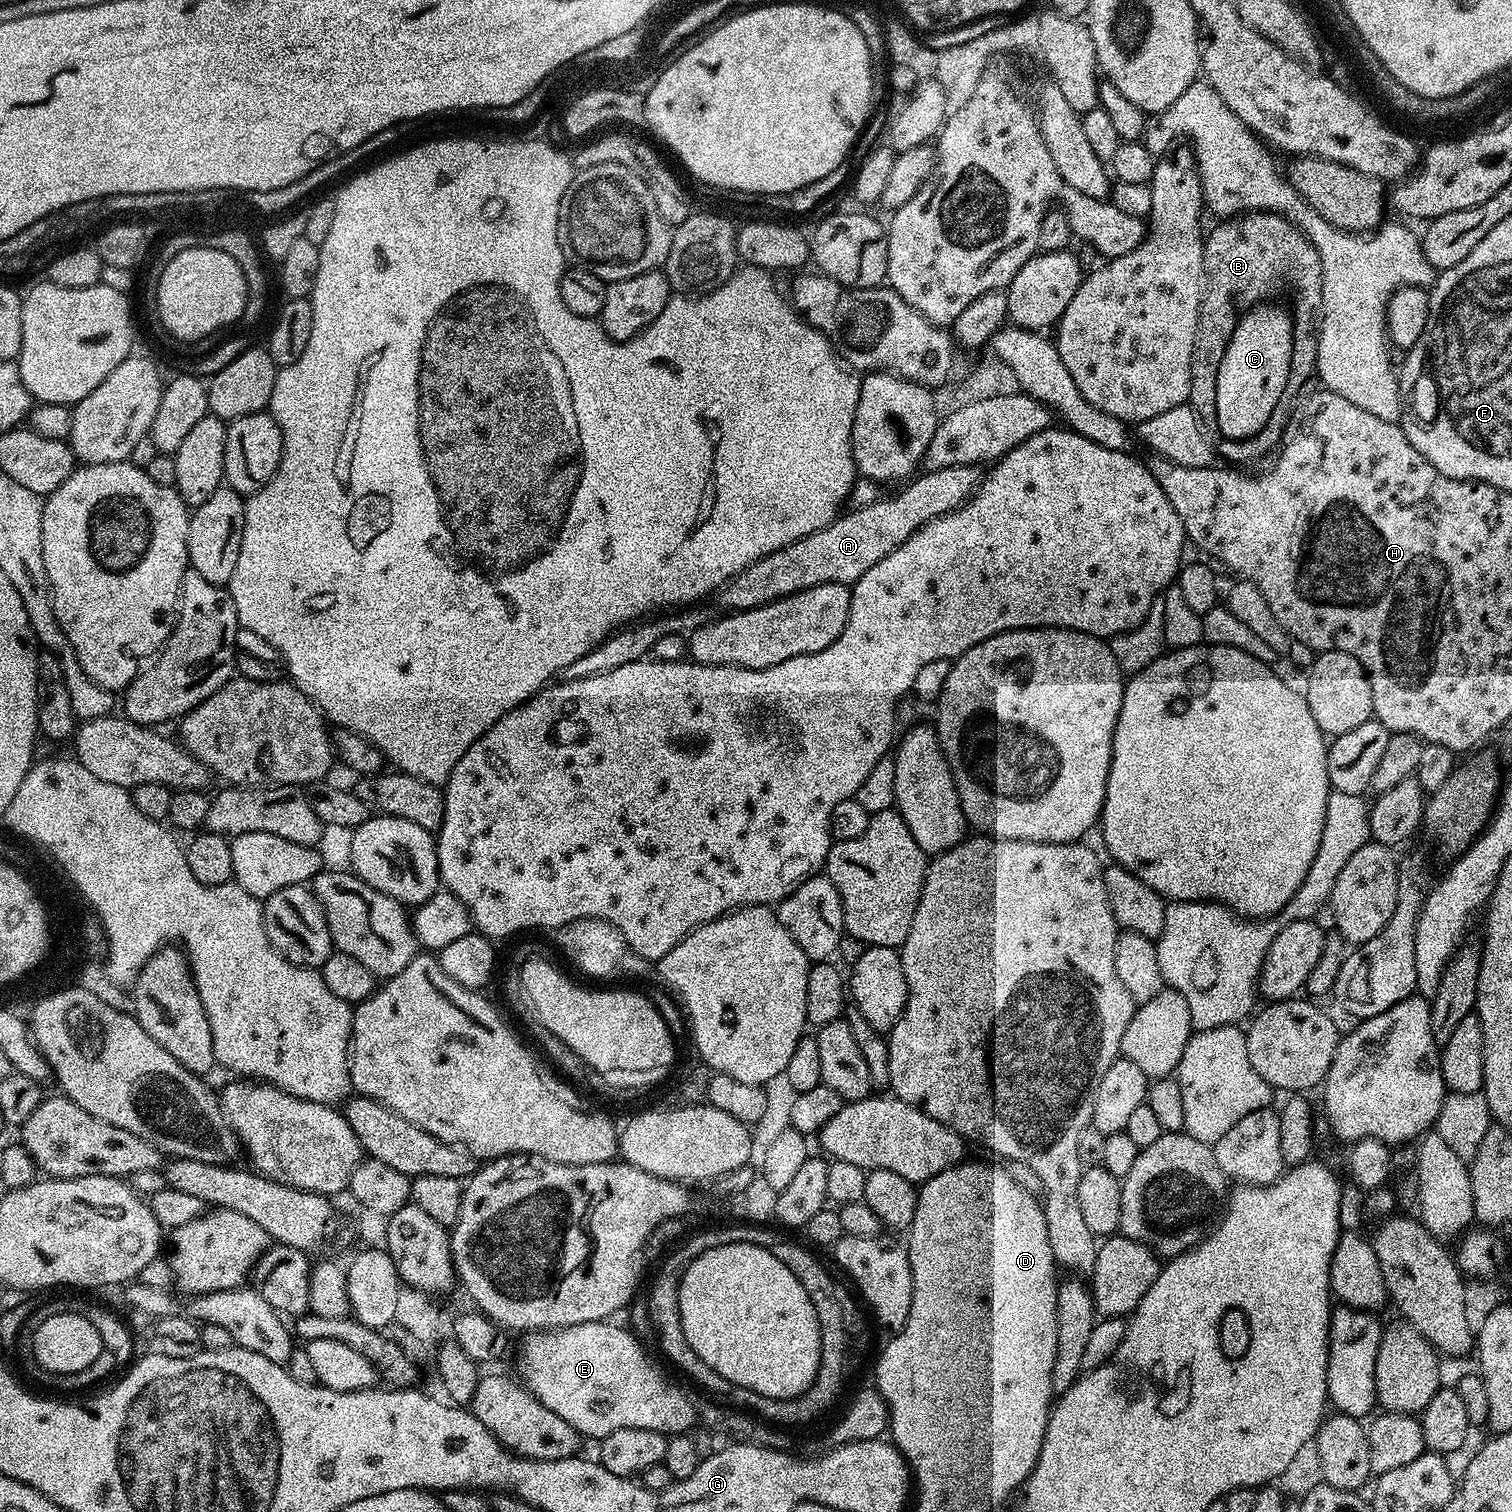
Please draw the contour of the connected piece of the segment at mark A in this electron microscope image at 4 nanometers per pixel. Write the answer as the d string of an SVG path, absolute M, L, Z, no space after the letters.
M970 464L946 466L946 470L933 472L921 471L903 485L905 488L901 492L885 495L884 499L874 502L874 506L845 511L822 530L806 534L806 538L798 538L790 542L790 546L782 546L782 550L774 550L774 554L746 566L746 570L718 589L714 596L715 607L729 613L745 612L814 586L851 586L870 570L870 566L878 566L886 554L898 550L898 546L902 546L902 542L923 524L961 508L976 493L981 479L981 469Z

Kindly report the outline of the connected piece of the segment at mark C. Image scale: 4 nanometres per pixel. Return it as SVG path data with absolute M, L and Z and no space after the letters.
M1260 304L1257 308L1252 308L1240 321L1236 324L1236 329L1230 332L1228 345L1224 348L1224 355L1218 361L1218 378L1216 385L1218 386L1218 402L1216 403L1216 418L1214 427L1221 433L1219 434L1225 440L1249 440L1250 437L1256 436L1264 428L1269 427L1273 423L1272 415L1276 412L1276 407L1280 404L1280 399L1284 396L1288 384L1292 380L1292 351L1294 350L1294 334L1292 333L1292 313L1287 307L1279 308L1276 304Z

